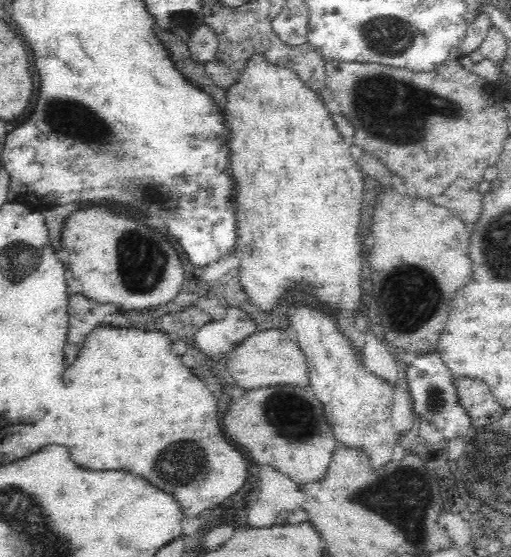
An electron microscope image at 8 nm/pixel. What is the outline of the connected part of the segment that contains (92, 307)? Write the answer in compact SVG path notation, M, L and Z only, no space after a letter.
M81 292L69 296L70 330L68 330L68 342L72 342L80 348L87 339L88 333L106 324L107 316L112 312L119 311L120 307L112 303L94 302Z

